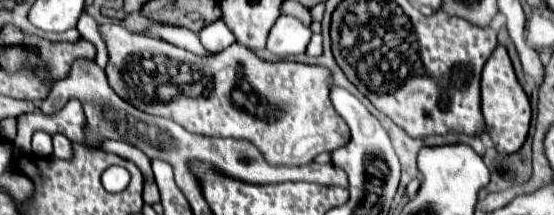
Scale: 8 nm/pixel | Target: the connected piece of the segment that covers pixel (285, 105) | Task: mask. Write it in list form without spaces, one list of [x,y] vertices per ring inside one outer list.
[[[105,23],[105,25],[99,25],[101,27],[101,37],[105,37],[105,43],[107,43],[107,49],[109,49],[109,63],[105,67],[105,75],[107,75],[107,81],[109,85],[113,87],[113,91],[129,101],[131,105],[137,107],[137,73],[139,73],[139,109],[145,111],[145,113],[151,113],[151,115],[159,115],[159,117],[167,117],[167,119],[173,119],[175,123],[179,123],[181,127],[185,127],[187,131],[191,133],[197,133],[197,135],[209,135],[209,137],[237,137],[237,139],[249,139],[251,143],[255,143],[255,147],[261,151],[261,155],[265,155],[265,159],[269,159],[269,163],[273,165],[291,165],[291,167],[297,167],[297,165],[305,165],[305,161],[313,159],[315,155],[323,153],[323,151],[333,151],[337,147],[343,147],[345,143],[349,143],[349,127],[345,123],[345,119],[341,119],[341,115],[337,115],[337,111],[333,109],[331,105],[331,99],[329,99],[329,87],[331,87],[331,73],[329,69],[325,67],[315,67],[315,65],[303,65],[303,63],[291,63],[291,61],[275,61],[275,63],[269,63],[269,61],[263,61],[259,59],[253,51],[245,49],[245,47],[239,47],[237,43],[227,47],[225,51],[213,55],[213,57],[197,57],[181,47],[175,47],[163,39],[157,39],[157,37],[151,37],[151,35],[143,35],[143,33],[129,33],[127,29],[123,29],[121,25],[117,23]]]

